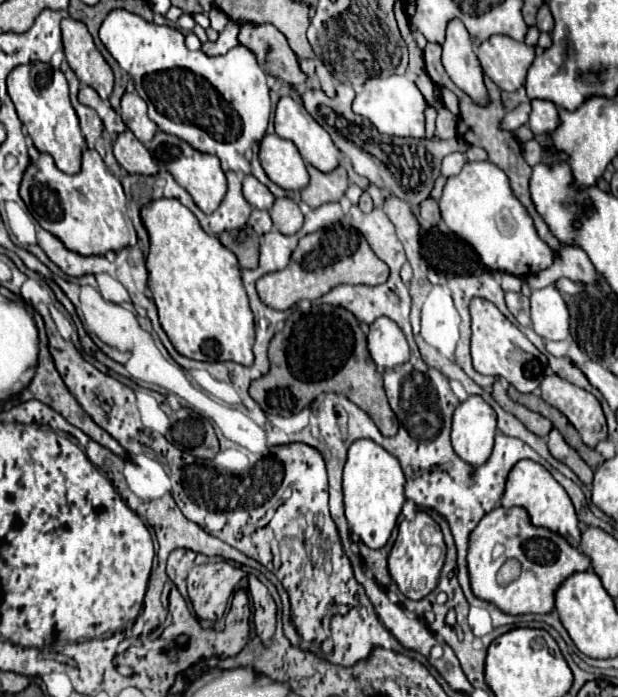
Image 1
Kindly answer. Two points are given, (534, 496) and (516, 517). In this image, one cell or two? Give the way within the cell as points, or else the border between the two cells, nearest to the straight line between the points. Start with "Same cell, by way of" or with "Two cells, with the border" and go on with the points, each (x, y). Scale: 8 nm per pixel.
Two cells, with the border (500, 505), (505, 508), (512, 508), (513, 506), (524, 508), (535, 526), (552, 530), (563, 536), (571, 546), (579, 547)

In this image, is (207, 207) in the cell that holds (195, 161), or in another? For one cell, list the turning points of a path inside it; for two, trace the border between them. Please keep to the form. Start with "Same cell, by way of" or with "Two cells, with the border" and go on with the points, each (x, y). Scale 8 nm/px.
Same cell, by way of (203, 185)

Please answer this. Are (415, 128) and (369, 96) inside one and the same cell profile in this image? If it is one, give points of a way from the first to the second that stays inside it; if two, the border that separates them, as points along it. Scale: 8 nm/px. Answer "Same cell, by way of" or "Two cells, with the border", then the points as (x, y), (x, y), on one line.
Same cell, by way of (411, 124)

